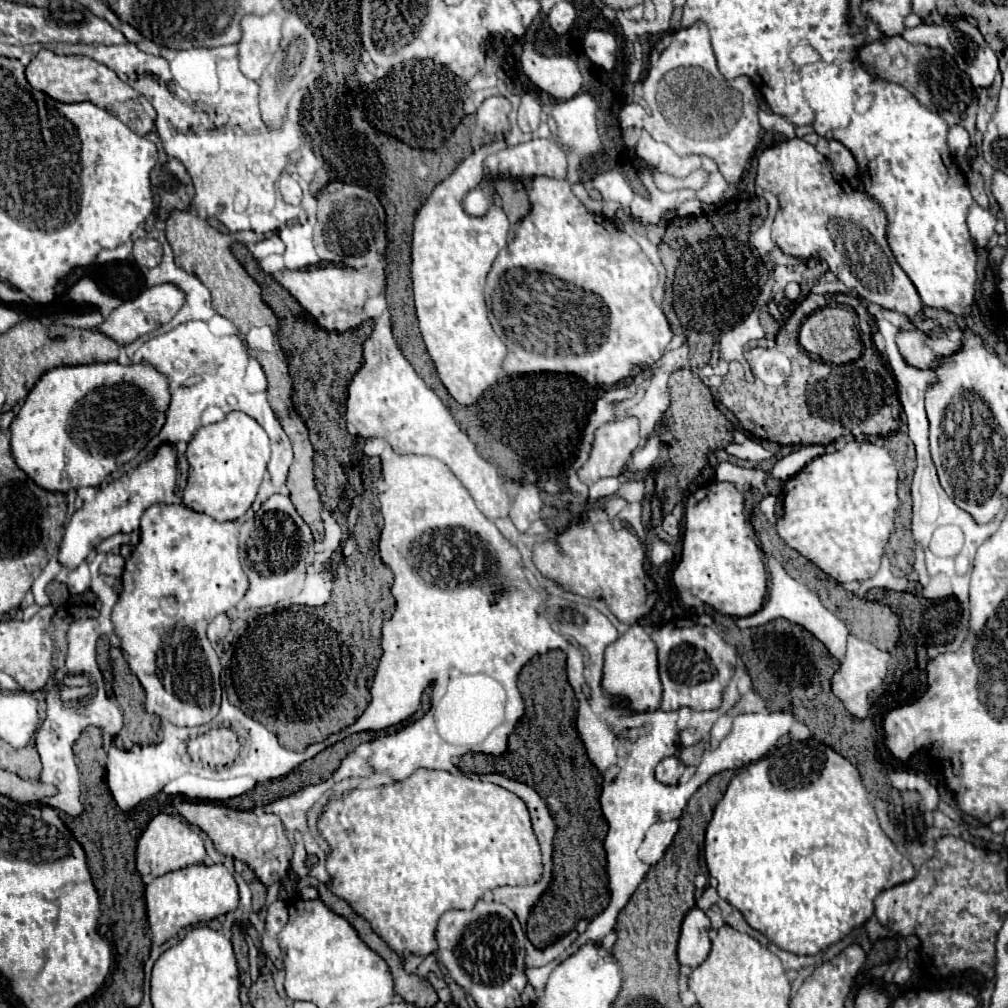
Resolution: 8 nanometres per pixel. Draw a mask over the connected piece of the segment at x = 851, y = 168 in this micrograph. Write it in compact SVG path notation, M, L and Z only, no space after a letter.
M836 139L830 141L830 161L832 161L834 171L844 177L854 177L858 173L858 167L856 167L852 153Z

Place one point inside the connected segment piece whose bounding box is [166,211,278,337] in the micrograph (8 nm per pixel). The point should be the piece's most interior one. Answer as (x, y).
(200, 249)

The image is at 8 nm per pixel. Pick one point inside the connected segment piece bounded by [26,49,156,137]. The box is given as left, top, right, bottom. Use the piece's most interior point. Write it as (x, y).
(71, 79)

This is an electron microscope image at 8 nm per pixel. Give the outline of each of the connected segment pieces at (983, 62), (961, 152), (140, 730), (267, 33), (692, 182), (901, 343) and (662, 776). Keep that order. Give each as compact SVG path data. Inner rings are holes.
M956 19L952 23L944 23L944 25L924 25L920 23L918 27L912 29L904 29L902 37L912 43L912 45L928 45L928 47L938 47L942 51L946 51L948 55L952 55L958 63L958 67L970 77L972 85L982 89L982 87L990 87L996 73L998 73L998 59L996 53L986 45L982 33L970 25L966 19Z
M960 125L950 127L950 131L948 131L948 147L950 147L954 159L960 163L964 173L970 173L970 165L966 163L966 149L968 149L968 145L970 145L970 137L968 137L966 129L962 129Z
M112 649L112 667L114 667L114 695L124 715L124 729L120 731L122 741L126 743L156 743L156 719L148 719L144 709L144 689L138 677L130 671L128 661L118 649Z
M276 13L268 15L244 15L240 21L242 39L238 41L240 71L258 81L282 39L282 17Z
M698 169L696 173L688 175L684 181L686 181L686 185L690 185L690 189L698 191L698 189L702 189L702 187L706 185L706 181L708 181L708 171L704 171L704 169Z
M898 329L896 345L898 345L904 361L910 367L936 371L938 369L938 363L944 357L938 355L938 353L934 353L934 349L926 343L928 341L928 335L930 333L920 331L920 329Z
M666 757L656 767L656 779L664 785L676 785L684 773L685 765L678 757Z

